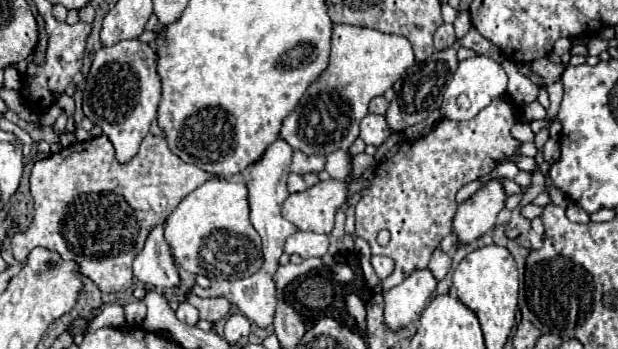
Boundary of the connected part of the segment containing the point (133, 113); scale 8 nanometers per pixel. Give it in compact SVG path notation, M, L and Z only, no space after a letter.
M126 39L114 43L112 47L102 47L96 51L90 75L84 87L84 115L100 125L104 135L112 141L116 149L116 159L126 163L132 159L140 147L140 141L148 133L156 111L160 105L160 77L156 71L156 51L140 41Z

